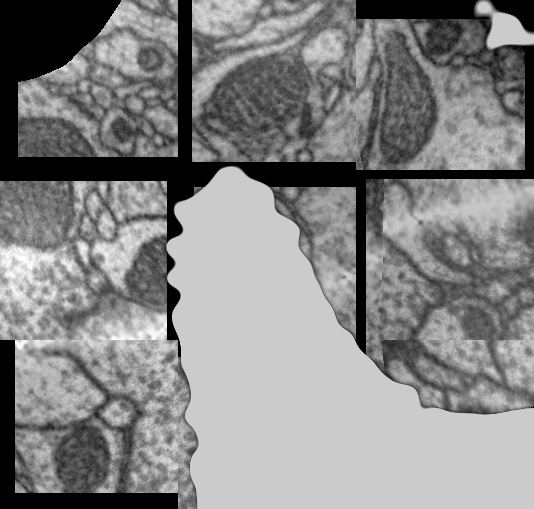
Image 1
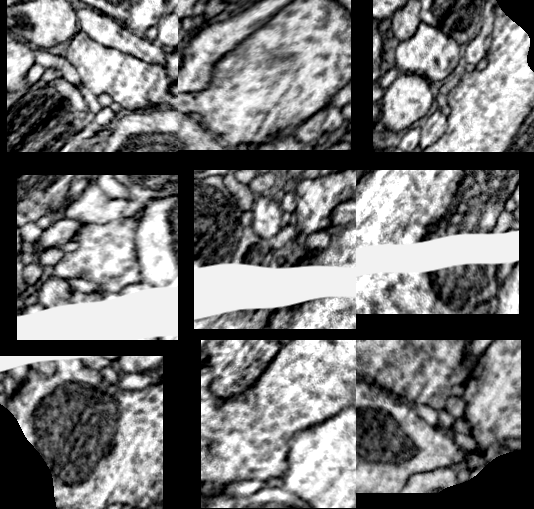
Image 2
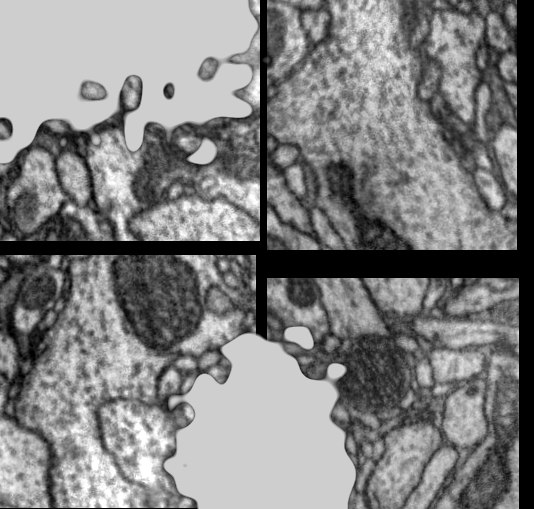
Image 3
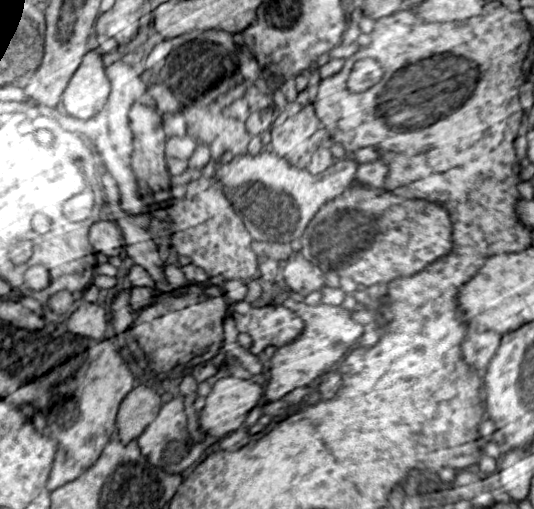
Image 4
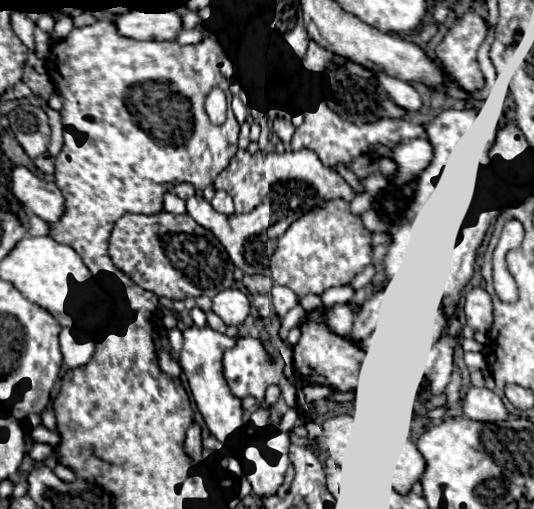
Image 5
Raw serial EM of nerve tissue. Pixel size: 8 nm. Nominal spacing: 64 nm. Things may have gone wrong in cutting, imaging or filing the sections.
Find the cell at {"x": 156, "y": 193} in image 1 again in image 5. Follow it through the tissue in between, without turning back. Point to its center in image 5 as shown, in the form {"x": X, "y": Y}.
{"x": 249, "y": 181}

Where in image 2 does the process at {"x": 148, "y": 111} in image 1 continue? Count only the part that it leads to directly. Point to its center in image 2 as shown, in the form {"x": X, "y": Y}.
{"x": 58, "y": 234}

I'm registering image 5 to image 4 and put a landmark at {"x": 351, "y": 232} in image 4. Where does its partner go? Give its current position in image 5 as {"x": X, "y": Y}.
{"x": 187, "y": 257}

